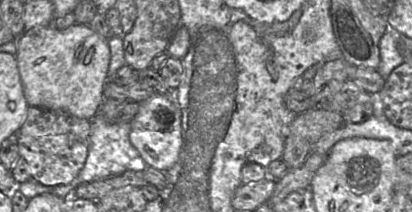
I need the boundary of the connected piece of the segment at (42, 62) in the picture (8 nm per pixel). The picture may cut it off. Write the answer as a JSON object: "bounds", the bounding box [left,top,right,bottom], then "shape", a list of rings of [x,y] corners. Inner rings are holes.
{"bounds":[16,23,110,119],"shape":[[[77,23],[65,30],[46,26],[24,32],[16,39],[16,60],[28,105],[93,119],[104,99],[110,63],[108,40],[88,25]]]}

